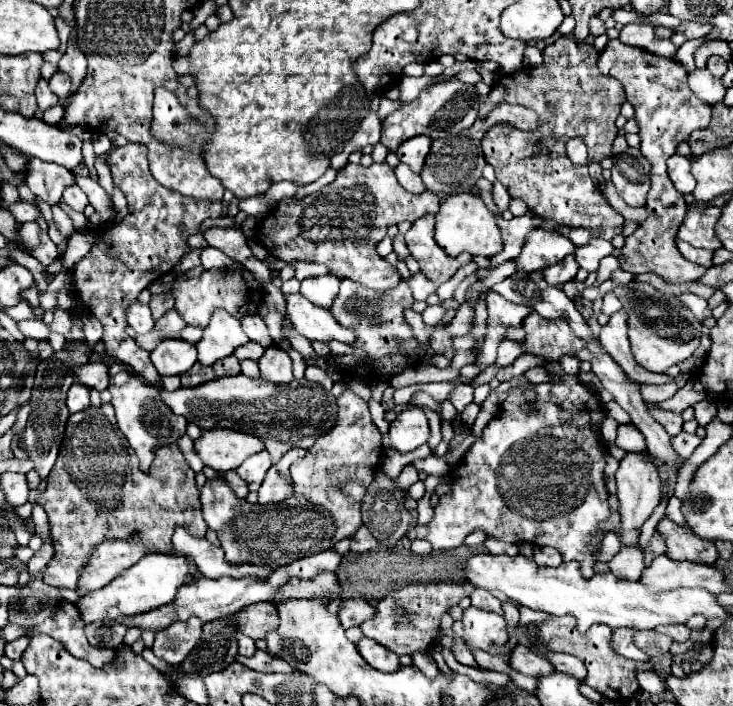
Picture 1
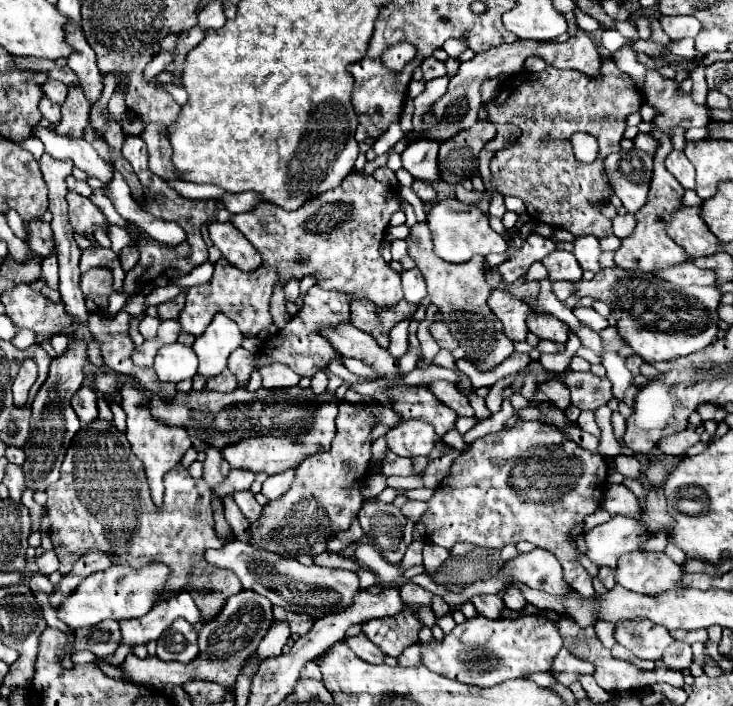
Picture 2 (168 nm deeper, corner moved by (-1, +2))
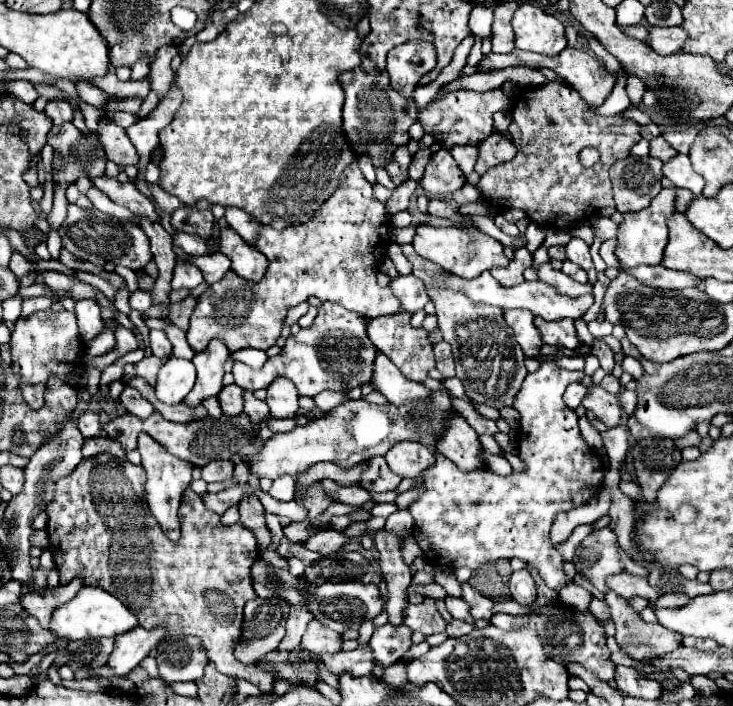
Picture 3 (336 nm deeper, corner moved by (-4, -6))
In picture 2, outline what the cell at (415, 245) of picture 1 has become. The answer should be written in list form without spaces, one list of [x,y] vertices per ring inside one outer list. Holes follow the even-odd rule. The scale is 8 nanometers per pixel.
[[[416,223],[410,229],[406,243],[408,243],[408,255],[416,261],[416,267],[422,271],[428,295],[432,303],[438,307],[438,313],[442,315],[440,319],[446,321],[450,333],[454,333],[454,339],[464,349],[468,361],[478,371],[486,373],[498,367],[504,359],[508,359],[514,353],[514,343],[506,337],[502,323],[494,317],[494,313],[488,307],[492,287],[482,277],[482,257],[474,257],[472,261],[458,265],[442,261],[432,251],[432,233],[426,223]]]

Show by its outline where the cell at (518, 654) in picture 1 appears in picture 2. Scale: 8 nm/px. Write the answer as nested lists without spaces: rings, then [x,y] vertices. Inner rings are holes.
[[[562,649],[552,663],[552,675],[564,685],[578,681],[578,677],[586,673],[594,673],[594,667],[588,661],[574,657],[568,649]]]

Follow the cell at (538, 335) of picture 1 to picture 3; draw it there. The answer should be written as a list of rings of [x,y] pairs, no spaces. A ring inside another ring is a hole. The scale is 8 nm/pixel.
[[[535,319],[535,327],[541,333],[543,343],[547,345],[557,345],[563,343],[567,349],[577,349],[579,341],[575,335],[575,327],[573,327],[573,319],[561,319],[561,321],[543,321],[543,319]]]

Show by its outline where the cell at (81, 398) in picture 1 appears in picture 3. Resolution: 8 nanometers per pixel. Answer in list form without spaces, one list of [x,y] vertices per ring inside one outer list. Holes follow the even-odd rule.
[[[85,411],[79,415],[77,419],[77,427],[81,431],[83,437],[97,437],[101,433],[101,421],[99,421],[99,413],[95,411]]]

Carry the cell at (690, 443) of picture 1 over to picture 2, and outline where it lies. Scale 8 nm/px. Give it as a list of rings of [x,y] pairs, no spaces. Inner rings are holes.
[[[684,429],[684,431],[676,433],[676,435],[670,435],[670,437],[662,439],[658,443],[658,447],[660,447],[660,451],[664,455],[674,455],[676,457],[676,455],[684,453],[686,449],[690,449],[692,445],[696,445],[698,441],[700,441],[700,435],[694,429]]]

